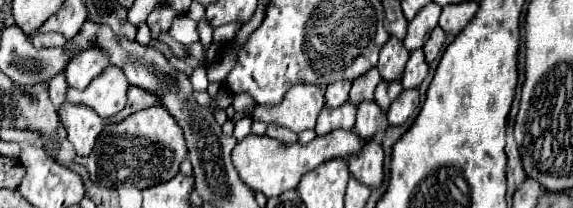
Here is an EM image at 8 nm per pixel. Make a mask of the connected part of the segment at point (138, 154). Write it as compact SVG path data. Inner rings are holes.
M153 105L129 115L119 123L105 125L91 155L75 157L75 161L85 165L91 179L103 187L119 187L131 183L137 189L147 189L155 183L173 179L179 173L179 165L185 155L187 145L181 127L165 107Z

